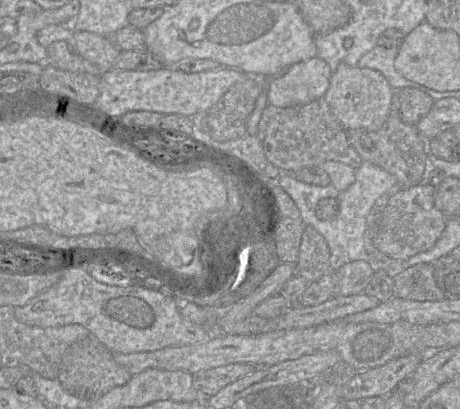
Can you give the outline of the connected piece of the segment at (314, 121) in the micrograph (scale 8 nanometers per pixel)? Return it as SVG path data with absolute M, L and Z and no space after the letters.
M324 97L310 103L281 108L268 104L259 121L257 137L267 159L283 173L296 173L305 167L318 166L326 161L337 161L356 171L362 159L347 140L341 126Z

